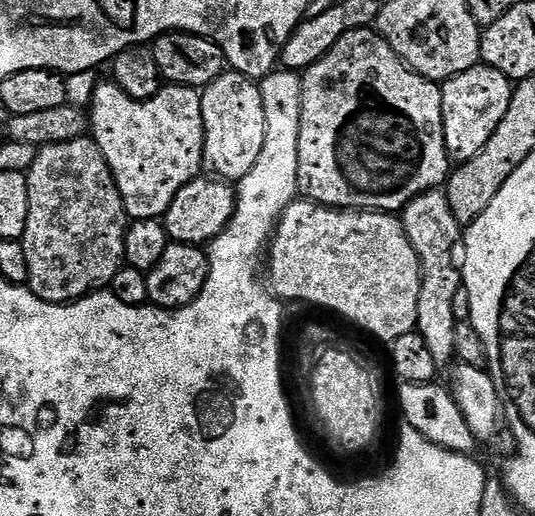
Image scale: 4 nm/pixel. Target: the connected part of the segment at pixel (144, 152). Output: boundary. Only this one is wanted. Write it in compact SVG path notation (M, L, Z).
M112 82L98 83L97 89L94 90L93 101L91 103L91 138L103 150L103 158L107 158L107 166L113 172L113 177L117 183L119 194L125 203L125 212L133 220L156 220L164 217L165 211L171 206L175 194L187 182L196 180L202 175L203 165L205 163L205 135L203 134L203 110L201 109L201 92L195 88L182 88L180 86L162 87L160 94L150 100L136 100L126 94L123 89Z

